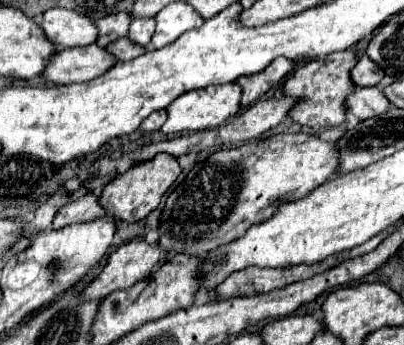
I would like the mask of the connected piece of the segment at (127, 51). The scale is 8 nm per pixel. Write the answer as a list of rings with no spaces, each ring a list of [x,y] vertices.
[[[123,37],[123,39],[113,41],[111,45],[107,45],[107,51],[113,53],[119,61],[131,61],[131,59],[143,55],[143,53],[145,53],[145,47],[131,43],[129,37]]]

